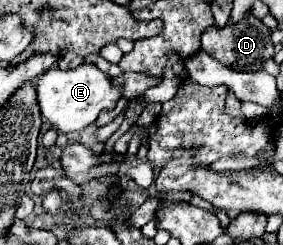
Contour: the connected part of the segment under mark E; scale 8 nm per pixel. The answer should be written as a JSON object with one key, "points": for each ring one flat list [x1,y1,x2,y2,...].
{"points":[[82,64,76,70,50,68,38,78,38,104,42,118,46,118,58,132,68,134,94,124,104,110,114,110,122,98,122,90,112,84,112,76,100,72,94,64]]}

